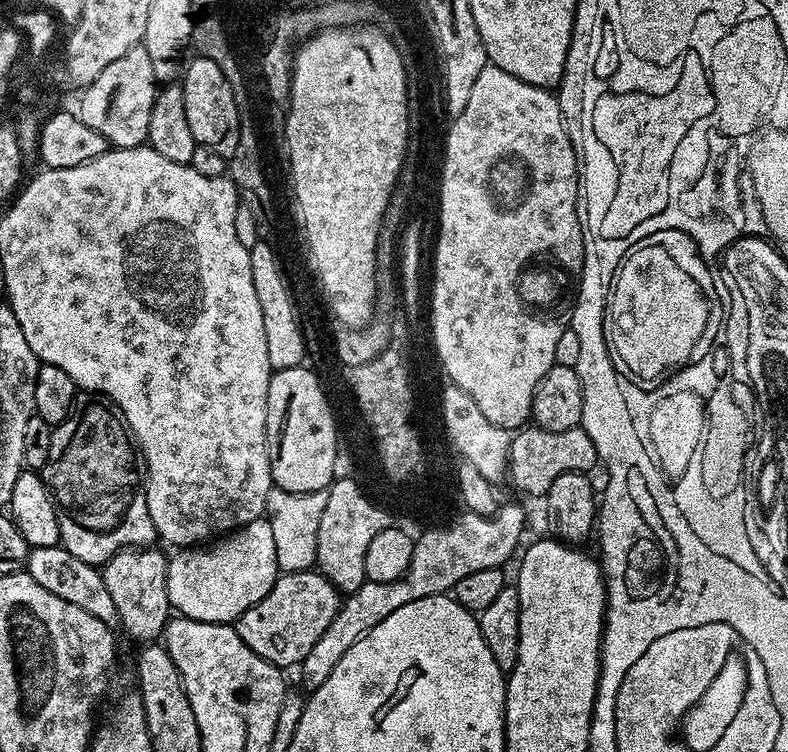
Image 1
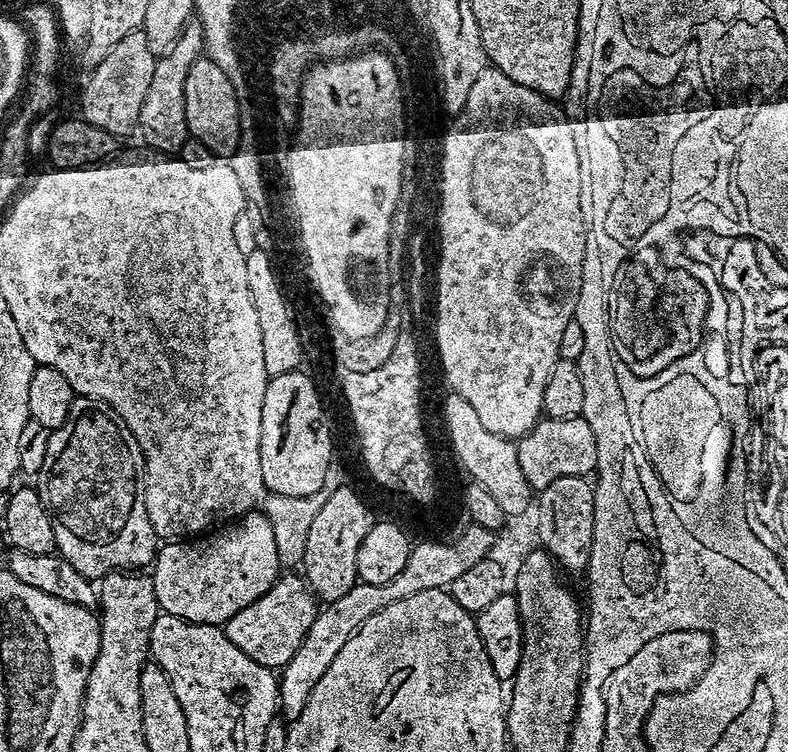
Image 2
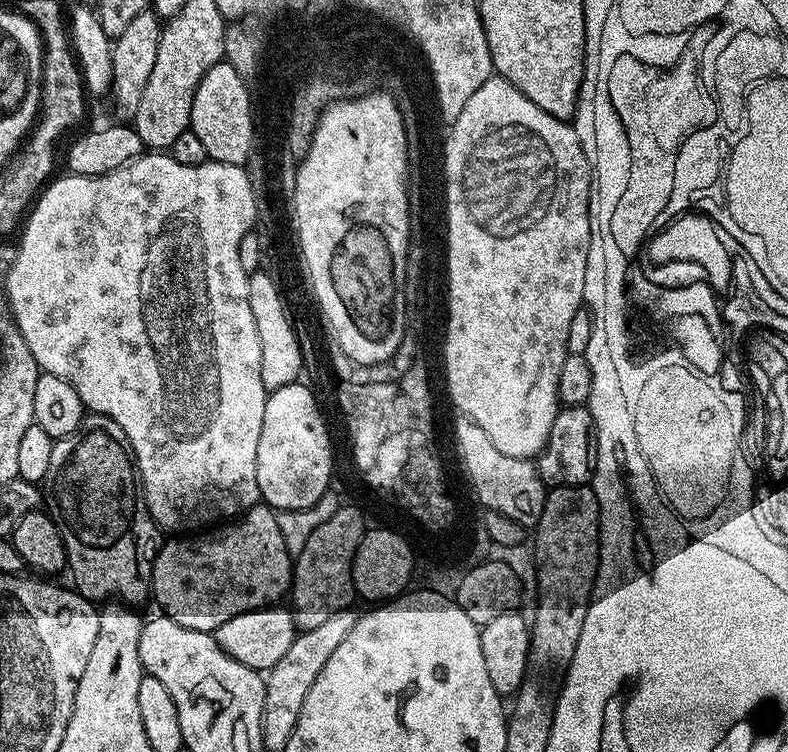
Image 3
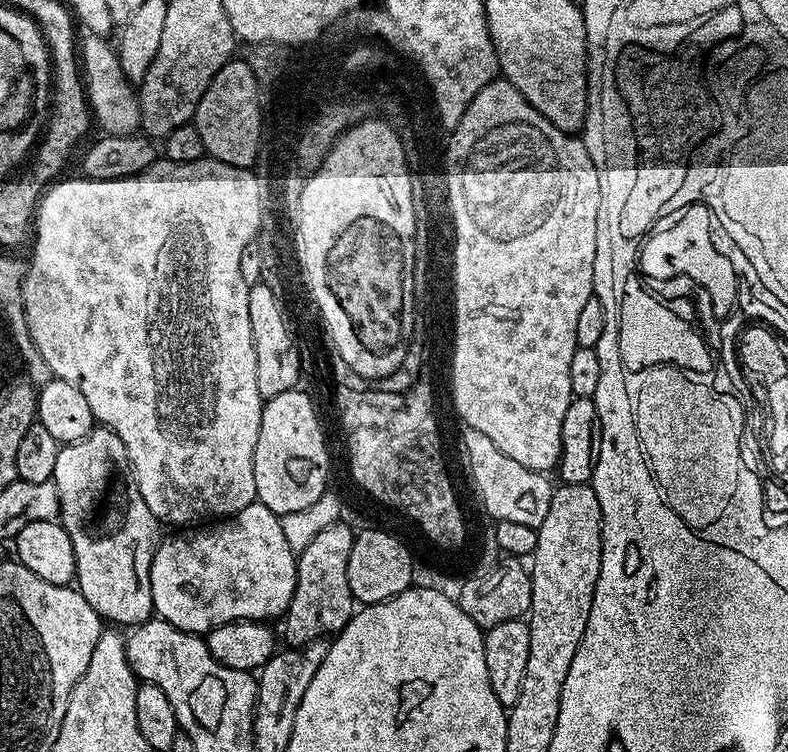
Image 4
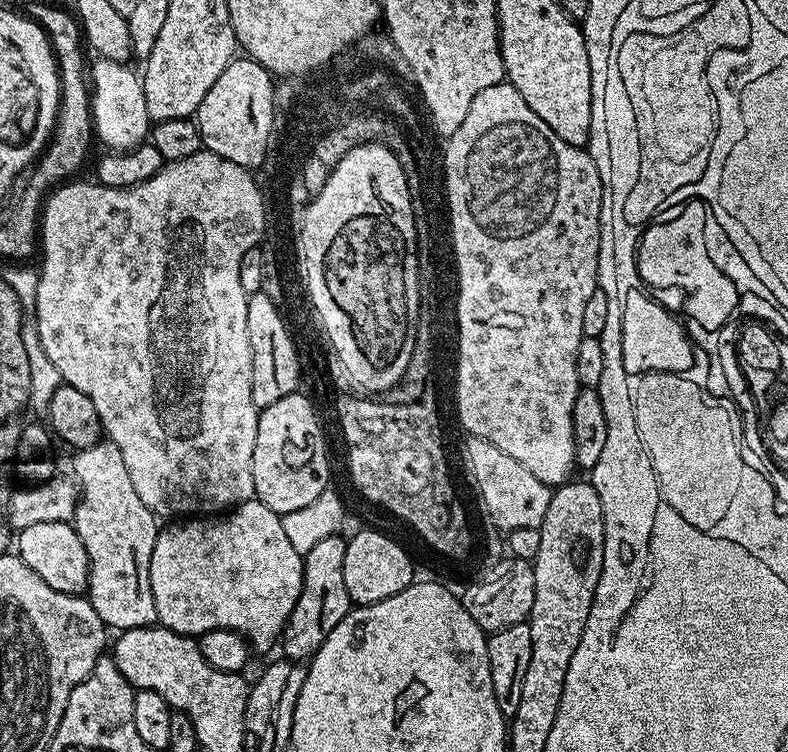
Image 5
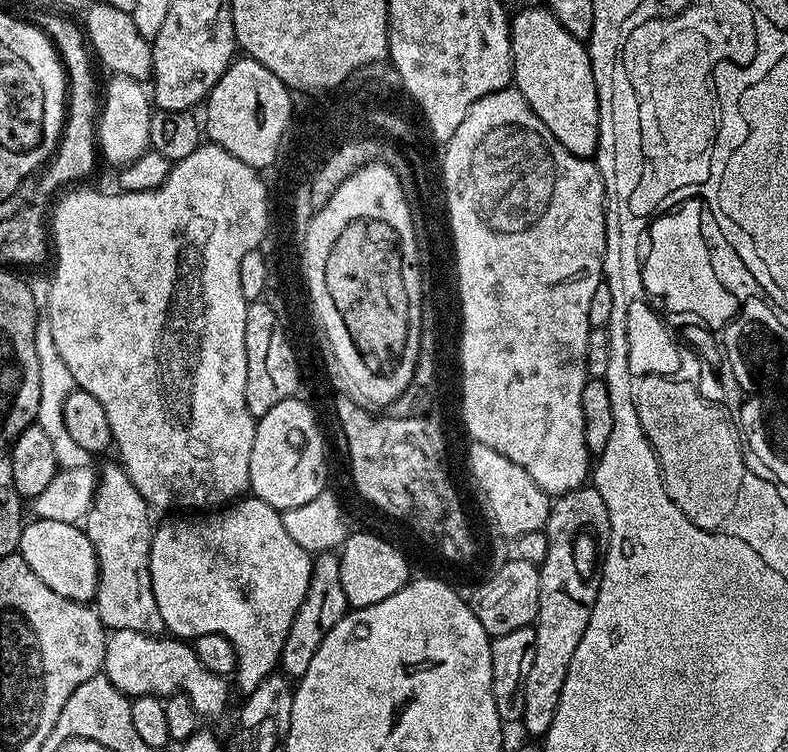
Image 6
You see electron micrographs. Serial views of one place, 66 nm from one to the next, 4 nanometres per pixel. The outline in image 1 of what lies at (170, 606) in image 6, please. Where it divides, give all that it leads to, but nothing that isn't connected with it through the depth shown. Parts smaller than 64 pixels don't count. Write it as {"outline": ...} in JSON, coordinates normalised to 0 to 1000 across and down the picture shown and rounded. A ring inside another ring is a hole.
{"outline":[[[339,689],[319,691],[317,695],[263,726],[239,726],[225,734],[228,735],[223,741],[220,738],[213,747],[211,763],[213,801],[227,818],[237,819],[240,824],[255,824],[263,830],[294,830],[303,826],[305,818],[313,809],[321,809],[353,770],[348,705],[343,705]]]}

